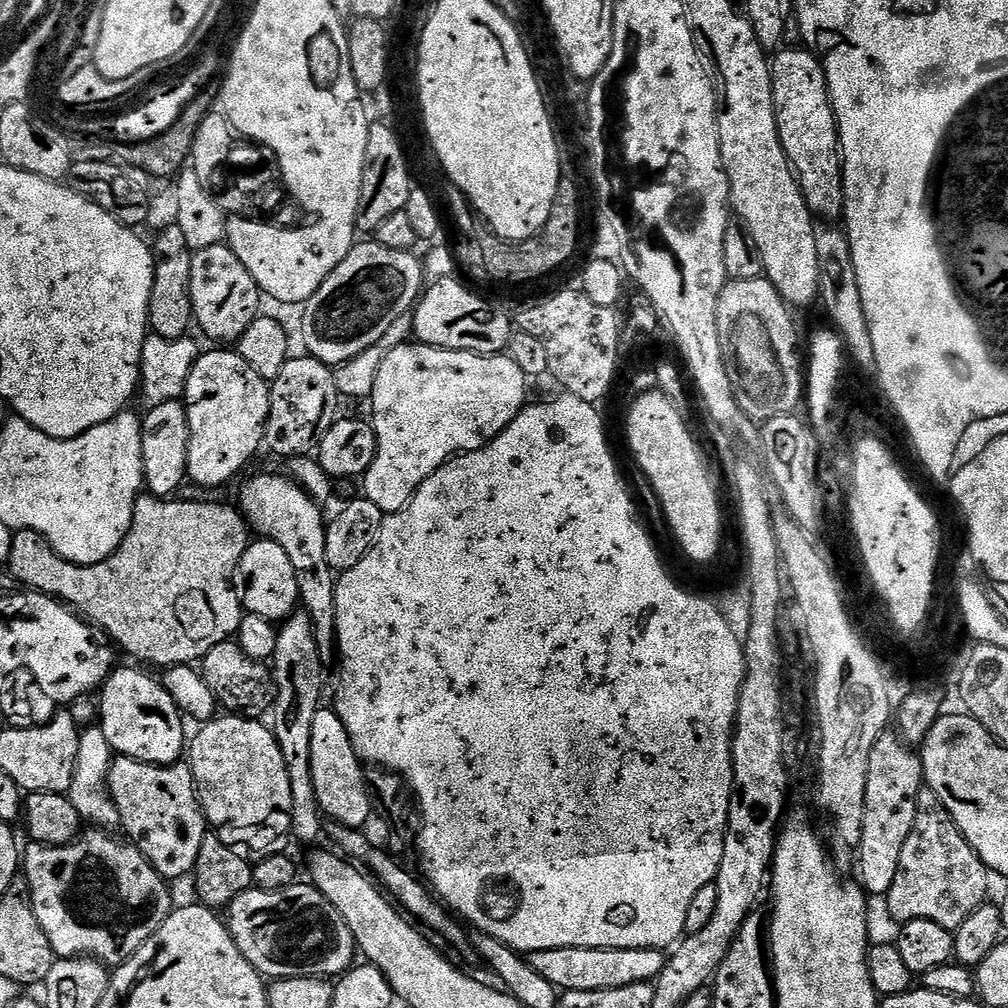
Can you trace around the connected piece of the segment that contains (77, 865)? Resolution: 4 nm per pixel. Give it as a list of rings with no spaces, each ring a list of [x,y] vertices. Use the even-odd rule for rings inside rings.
[[[88,830],[73,844],[51,848],[29,843],[22,852],[22,876],[32,891],[34,912],[57,957],[90,956],[105,966],[119,966],[130,959],[166,922],[174,907],[169,881],[154,870],[135,844],[104,830]]]

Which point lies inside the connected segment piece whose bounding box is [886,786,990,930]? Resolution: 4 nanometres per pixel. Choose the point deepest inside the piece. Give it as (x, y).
(940, 878)

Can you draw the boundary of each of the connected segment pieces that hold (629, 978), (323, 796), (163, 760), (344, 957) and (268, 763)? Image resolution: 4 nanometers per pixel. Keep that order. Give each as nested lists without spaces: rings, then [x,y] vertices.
[[[562,946],[550,950],[528,952],[528,964],[550,986],[561,993],[589,992],[590,990],[614,990],[618,986],[634,986],[655,981],[662,974],[665,953],[659,948],[579,948]]]
[[[321,706],[318,714],[314,714],[314,726],[310,730],[310,770],[314,774],[314,790],[318,794],[320,811],[324,813],[325,817],[337,824],[363,829],[364,823],[372,816],[374,796],[370,791],[365,765],[354,750],[350,742],[350,734],[335,707]]]
[[[117,667],[99,689],[100,720],[98,727],[106,734],[113,753],[129,756],[144,764],[175,764],[186,752],[185,717],[164,689],[163,683],[147,676],[139,667]]]
[[[297,882],[289,888],[269,892],[253,886],[228,905],[226,923],[238,950],[242,950],[245,958],[265,978],[339,978],[353,967],[358,956],[350,926],[346,926],[338,910],[334,910],[324,895],[308,882]]]
[[[224,714],[219,718],[213,718],[203,725],[204,728],[196,737],[190,740],[190,756],[192,752],[192,760],[190,759],[190,767],[194,778],[196,779],[196,793],[200,796],[200,807],[204,810],[204,819],[209,825],[212,824],[213,829],[228,832],[248,832],[251,828],[260,828],[260,832],[264,836],[269,836],[272,840],[277,840],[277,845],[284,846],[287,840],[292,836],[292,811],[294,810],[294,794],[290,790],[290,774],[286,770],[286,758],[282,758],[282,750],[276,741],[275,731],[271,727],[268,728],[256,718],[247,716],[237,716],[235,714]]]

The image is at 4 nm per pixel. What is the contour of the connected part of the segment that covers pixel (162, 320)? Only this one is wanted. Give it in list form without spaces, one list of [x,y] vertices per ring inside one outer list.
[[[172,222],[169,228],[160,232],[160,237],[154,243],[154,286],[150,294],[148,307],[148,323],[151,331],[166,339],[182,339],[189,335],[188,327],[194,324],[192,315],[192,295],[190,294],[190,266],[193,250],[186,242],[180,227]]]

